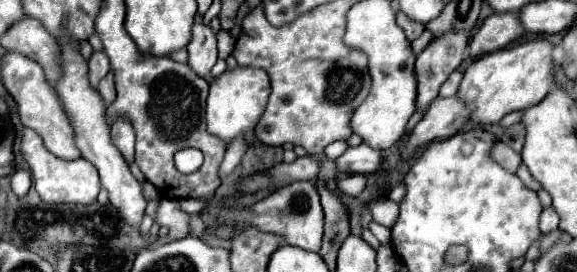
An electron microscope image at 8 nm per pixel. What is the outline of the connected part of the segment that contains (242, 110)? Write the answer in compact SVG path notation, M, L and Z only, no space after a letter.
M237 67L235 71L225 71L221 77L211 81L211 91L207 97L207 131L211 135L217 135L221 141L229 143L235 137L243 137L247 145L253 143L253 129L259 121L259 117L265 111L267 99L271 93L269 75L263 69L251 69L251 67Z

